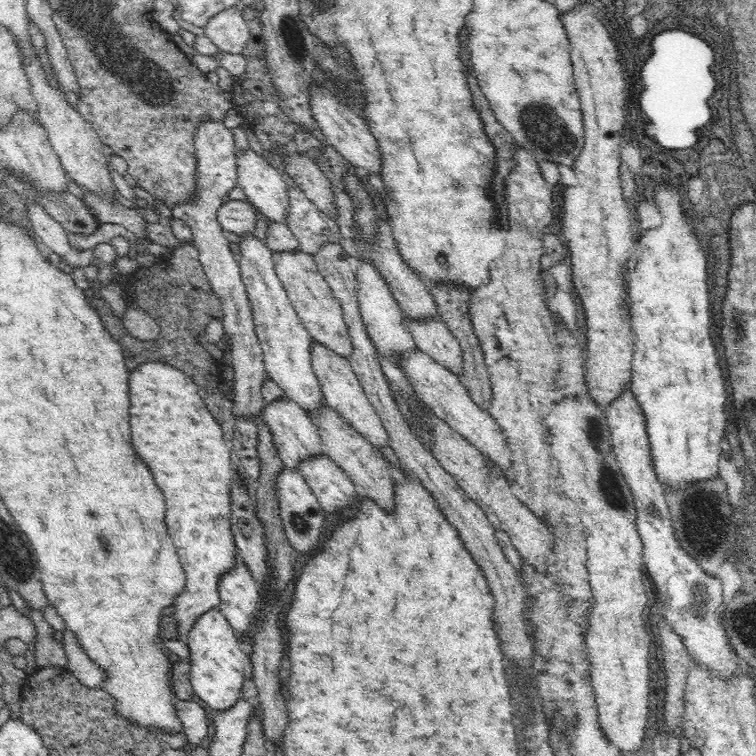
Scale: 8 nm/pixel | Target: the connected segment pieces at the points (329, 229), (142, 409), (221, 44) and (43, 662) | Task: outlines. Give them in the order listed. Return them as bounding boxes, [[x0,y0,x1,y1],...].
[[284,188,339,253],[130,362,238,640],[205,6,251,55],[21,599,69,668]]

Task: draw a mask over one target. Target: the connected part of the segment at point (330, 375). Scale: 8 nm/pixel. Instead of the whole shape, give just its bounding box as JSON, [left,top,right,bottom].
[311,340,389,448]

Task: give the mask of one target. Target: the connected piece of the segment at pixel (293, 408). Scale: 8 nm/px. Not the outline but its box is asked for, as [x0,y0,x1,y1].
[262,397,323,470]

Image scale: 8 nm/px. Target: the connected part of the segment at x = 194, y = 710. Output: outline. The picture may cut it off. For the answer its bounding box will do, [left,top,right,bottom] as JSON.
[174,699,210,744]

